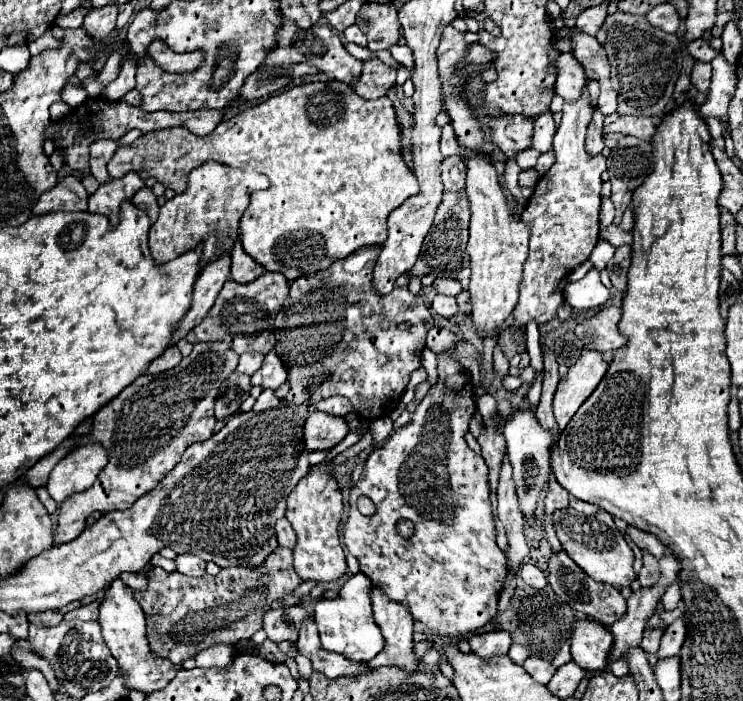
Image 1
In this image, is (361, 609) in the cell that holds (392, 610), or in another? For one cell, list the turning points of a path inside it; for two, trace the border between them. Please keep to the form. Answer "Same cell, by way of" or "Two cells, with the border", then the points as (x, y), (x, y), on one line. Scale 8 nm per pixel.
Two cells, with the border (365, 662), (374, 659), (378, 653), (384, 650), (385, 645), (382, 630), (374, 619), (373, 603), (370, 595), (371, 584)

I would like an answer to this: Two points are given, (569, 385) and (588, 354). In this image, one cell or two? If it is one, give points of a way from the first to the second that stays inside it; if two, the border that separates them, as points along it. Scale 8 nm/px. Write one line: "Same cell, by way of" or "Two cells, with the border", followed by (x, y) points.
Same cell, by way of (584, 370)

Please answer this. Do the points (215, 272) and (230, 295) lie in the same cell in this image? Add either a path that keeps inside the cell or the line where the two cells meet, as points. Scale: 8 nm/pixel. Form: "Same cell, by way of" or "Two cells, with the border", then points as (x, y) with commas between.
Two cells, with the border (186, 338), (186, 335), (203, 321), (208, 311), (213, 307), (224, 283), (231, 278)

